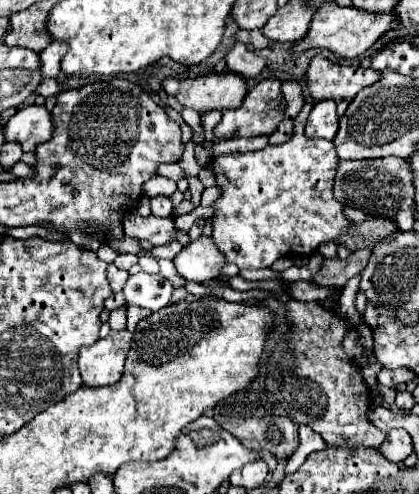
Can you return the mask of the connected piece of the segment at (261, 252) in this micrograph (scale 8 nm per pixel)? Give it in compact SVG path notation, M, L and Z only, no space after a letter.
M305 103L299 117L295 119L293 137L283 145L269 145L261 151L245 155L221 155L215 157L211 167L217 177L217 185L223 189L223 195L215 203L217 215L213 217L215 229L213 239L223 251L227 263L239 267L263 269L271 267L279 257L285 255L309 255L323 241L337 241L339 235L347 233L351 221L343 217L343 205L333 197L333 177L337 171L337 153L331 141L325 139L307 139L303 129L311 103Z

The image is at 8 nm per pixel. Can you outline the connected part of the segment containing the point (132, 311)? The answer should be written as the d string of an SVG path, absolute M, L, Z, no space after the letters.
M129 305L129 307L127 307L127 329L129 329L129 331L135 331L137 323L139 323L141 319L145 319L147 315L151 315L149 309L143 309L143 307L137 307L137 305Z

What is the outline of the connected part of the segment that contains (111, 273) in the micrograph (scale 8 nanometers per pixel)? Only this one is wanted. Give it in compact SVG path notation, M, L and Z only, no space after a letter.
M109 265L109 269L107 269L107 279L109 279L109 285L111 285L113 293L119 293L119 291L123 289L123 285L125 285L127 275L125 275L125 271L117 269L115 265Z

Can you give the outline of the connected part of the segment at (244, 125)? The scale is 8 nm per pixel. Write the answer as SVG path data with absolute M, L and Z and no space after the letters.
M265 79L257 83L243 99L243 105L237 109L223 111L221 123L213 129L213 133L221 139L237 139L237 137L259 137L259 135L271 135L279 121L285 115L285 109L281 109L283 93L281 93L281 81L277 79Z

